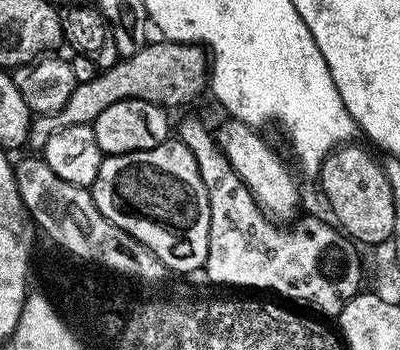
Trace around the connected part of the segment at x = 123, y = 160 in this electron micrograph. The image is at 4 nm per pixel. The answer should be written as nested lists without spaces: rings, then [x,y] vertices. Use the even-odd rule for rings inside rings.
[[[169,139],[146,151],[105,156],[90,192],[104,218],[154,251],[171,272],[203,270],[210,235],[210,203],[202,175],[198,175],[198,163],[180,140]]]

